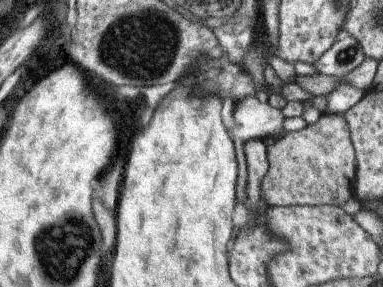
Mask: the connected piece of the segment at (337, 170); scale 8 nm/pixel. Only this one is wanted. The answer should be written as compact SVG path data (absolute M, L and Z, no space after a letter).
M321 113L314 124L299 132L286 132L266 146L267 172L260 186L269 206L321 206L341 204L352 197L355 157L344 114Z

